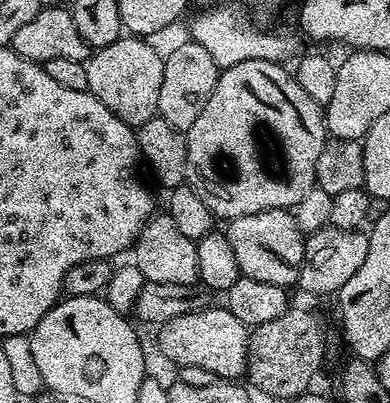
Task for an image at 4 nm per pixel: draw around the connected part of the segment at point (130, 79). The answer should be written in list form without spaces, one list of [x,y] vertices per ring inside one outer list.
[[[124,34],[110,46],[97,48],[89,55],[86,61],[88,91],[106,106],[106,110],[135,130],[158,115],[158,90],[162,90],[163,69],[164,56],[156,53],[152,42]]]

